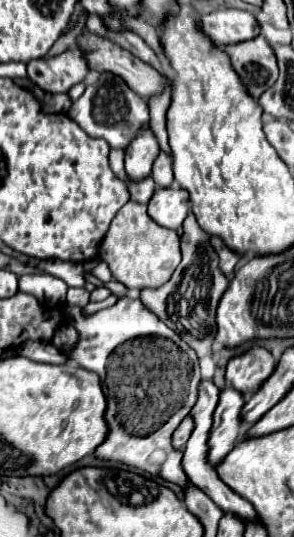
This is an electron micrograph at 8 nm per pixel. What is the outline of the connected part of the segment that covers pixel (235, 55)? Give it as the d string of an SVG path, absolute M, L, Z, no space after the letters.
M264 37L224 47L234 71L244 81L248 93L258 99L278 79L278 65L272 47Z

